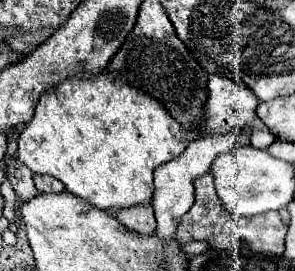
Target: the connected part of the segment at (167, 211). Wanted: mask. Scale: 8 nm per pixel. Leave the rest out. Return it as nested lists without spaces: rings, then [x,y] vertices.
[[[236,130],[228,132],[228,134],[220,134],[220,136],[208,136],[208,138],[196,138],[186,146],[186,152],[182,156],[178,156],[178,160],[172,160],[164,166],[160,166],[156,170],[156,178],[154,178],[154,198],[152,198],[152,208],[154,208],[154,216],[158,222],[156,228],[156,236],[164,242],[172,242],[176,240],[176,230],[180,224],[180,218],[190,210],[190,206],[194,204],[194,178],[206,174],[214,162],[214,158],[222,152],[228,152],[236,146]]]

